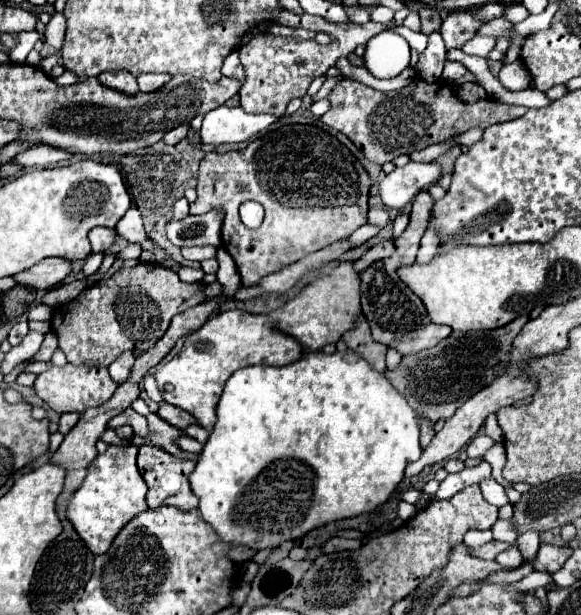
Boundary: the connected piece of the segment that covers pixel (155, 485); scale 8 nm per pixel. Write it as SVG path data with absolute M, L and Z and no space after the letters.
M142 445L138 451L138 471L142 475L142 479L148 485L148 495L146 495L146 503L148 507L160 507L160 505L176 505L184 511L194 509L198 505L198 497L192 493L190 483L188 483L188 475L192 473L196 461L190 459L180 459L174 457L172 453L160 449L160 447L150 447L150 445Z

